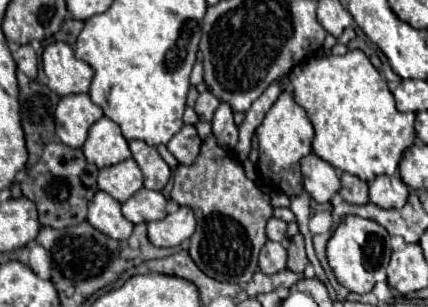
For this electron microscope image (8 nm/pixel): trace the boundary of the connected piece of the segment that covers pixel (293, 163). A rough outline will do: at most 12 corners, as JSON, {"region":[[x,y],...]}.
{"region":[[283,91],[257,127],[259,175],[303,191],[313,125]]}

